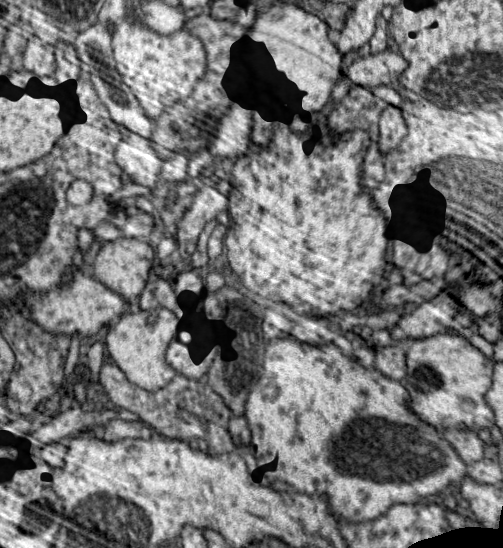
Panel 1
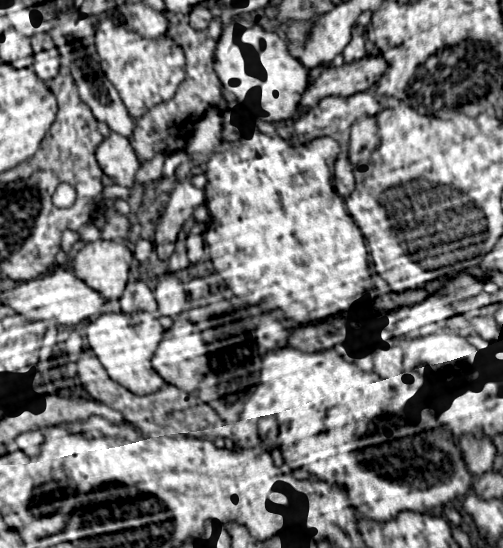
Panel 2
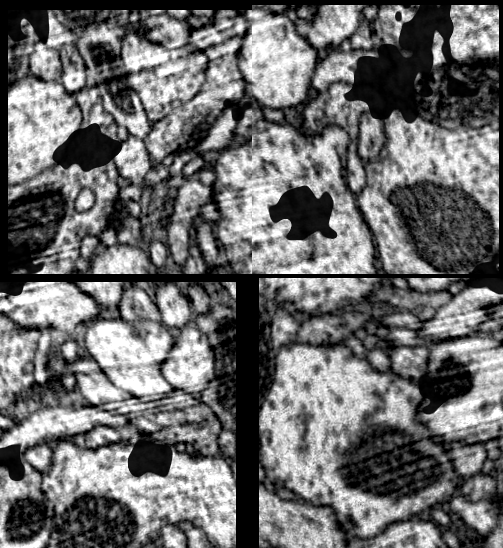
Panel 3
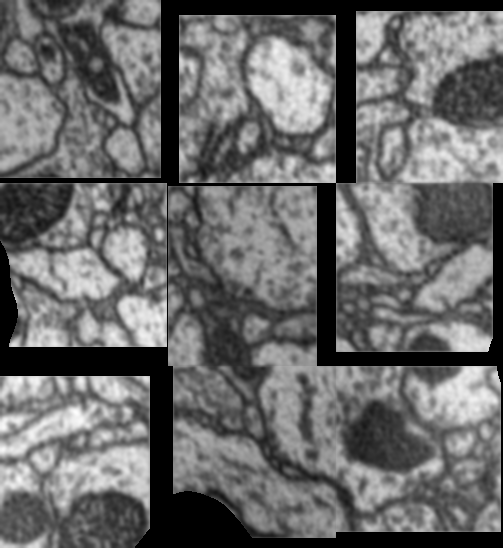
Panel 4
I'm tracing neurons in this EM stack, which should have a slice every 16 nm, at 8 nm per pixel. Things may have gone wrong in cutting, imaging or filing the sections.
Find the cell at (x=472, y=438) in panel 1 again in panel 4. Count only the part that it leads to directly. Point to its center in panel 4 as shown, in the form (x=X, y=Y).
(x=460, y=446)

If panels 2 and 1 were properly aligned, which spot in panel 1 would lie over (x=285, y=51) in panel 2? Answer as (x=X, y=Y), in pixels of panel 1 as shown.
(x=324, y=35)

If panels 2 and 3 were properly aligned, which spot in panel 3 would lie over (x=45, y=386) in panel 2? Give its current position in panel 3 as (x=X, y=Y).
(x=44, y=395)

